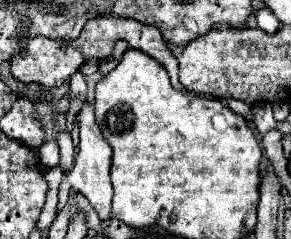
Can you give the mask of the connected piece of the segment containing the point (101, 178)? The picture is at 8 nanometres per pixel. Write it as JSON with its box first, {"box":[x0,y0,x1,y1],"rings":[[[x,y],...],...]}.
{"box":[57,101,112,221],"rings":[[[84,101],[82,109],[76,113],[74,123],[76,123],[78,133],[80,133],[80,143],[78,143],[78,153],[76,153],[76,159],[74,159],[74,167],[70,169],[70,175],[62,179],[59,185],[57,212],[67,204],[69,190],[76,189],[90,201],[90,205],[96,209],[98,217],[102,221],[106,221],[106,219],[112,217],[110,215],[110,203],[112,203],[112,183],[110,183],[112,149],[104,141],[104,137],[100,133],[100,127],[94,121],[94,107],[88,101]]]}

